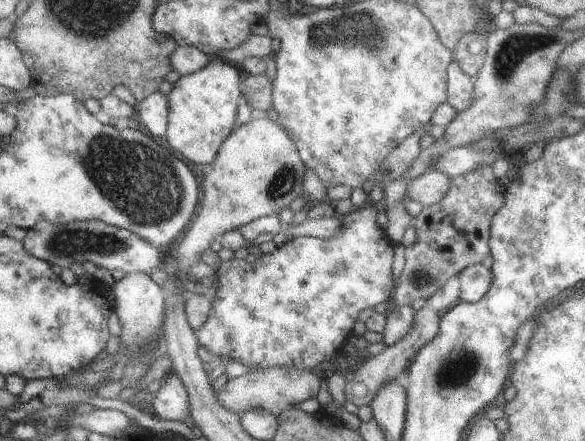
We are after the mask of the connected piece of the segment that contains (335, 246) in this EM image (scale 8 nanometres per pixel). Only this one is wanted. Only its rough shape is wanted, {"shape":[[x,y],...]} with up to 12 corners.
{"shape":[[371,202],[216,270],[213,355],[310,370],[391,300]]}

